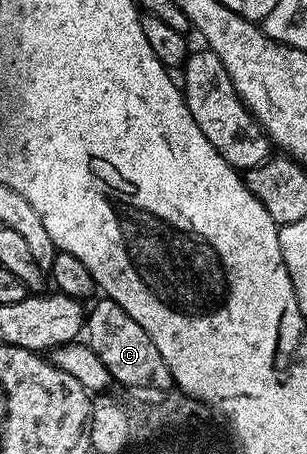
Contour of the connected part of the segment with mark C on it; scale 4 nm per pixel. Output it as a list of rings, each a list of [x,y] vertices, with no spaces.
[[[100,298],[86,316],[86,343],[88,347],[102,358],[106,370],[113,381],[123,387],[146,387],[171,389],[174,381],[166,362],[162,362],[162,354],[158,354],[158,346],[150,342],[150,334],[118,306],[118,302]]]

